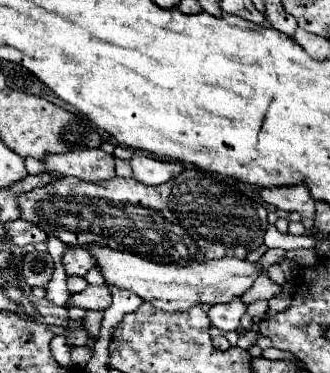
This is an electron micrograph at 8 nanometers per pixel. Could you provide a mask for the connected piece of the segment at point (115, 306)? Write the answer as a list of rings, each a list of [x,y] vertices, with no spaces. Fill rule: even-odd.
[[[110,287],[112,294],[112,303],[109,309],[105,309],[103,315],[103,323],[101,323],[101,333],[99,337],[103,339],[103,343],[111,343],[113,331],[117,327],[117,323],[127,315],[137,311],[137,307],[143,303],[143,299],[139,299],[137,295],[131,295],[131,291],[123,291],[117,287]]]

